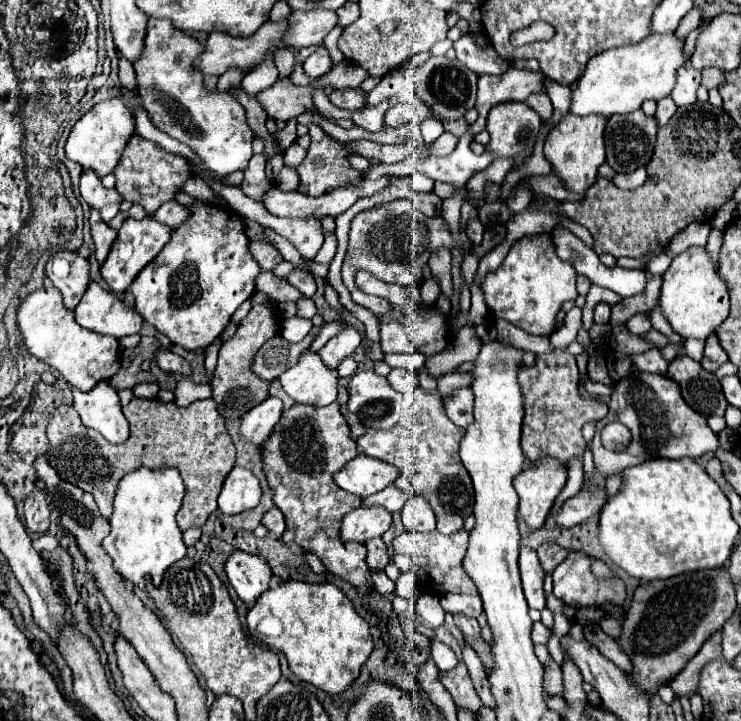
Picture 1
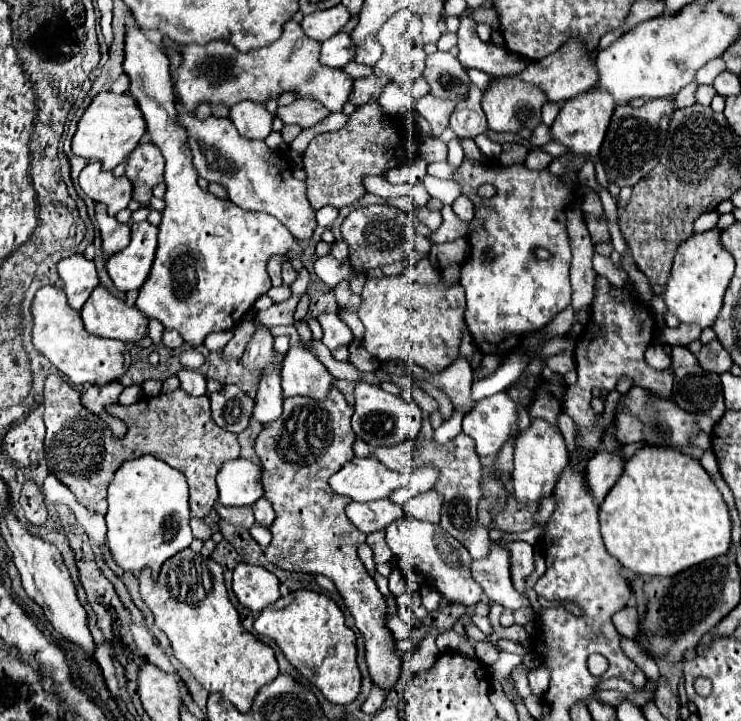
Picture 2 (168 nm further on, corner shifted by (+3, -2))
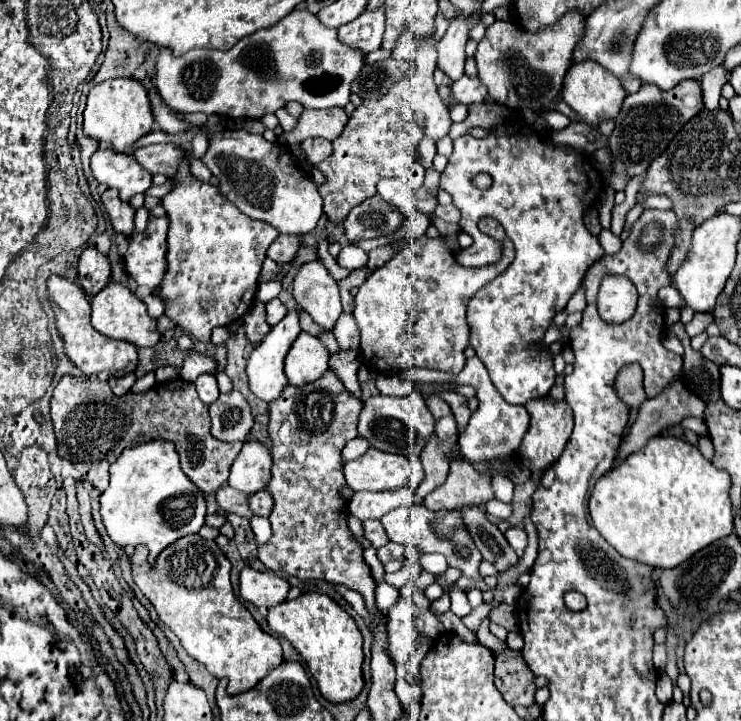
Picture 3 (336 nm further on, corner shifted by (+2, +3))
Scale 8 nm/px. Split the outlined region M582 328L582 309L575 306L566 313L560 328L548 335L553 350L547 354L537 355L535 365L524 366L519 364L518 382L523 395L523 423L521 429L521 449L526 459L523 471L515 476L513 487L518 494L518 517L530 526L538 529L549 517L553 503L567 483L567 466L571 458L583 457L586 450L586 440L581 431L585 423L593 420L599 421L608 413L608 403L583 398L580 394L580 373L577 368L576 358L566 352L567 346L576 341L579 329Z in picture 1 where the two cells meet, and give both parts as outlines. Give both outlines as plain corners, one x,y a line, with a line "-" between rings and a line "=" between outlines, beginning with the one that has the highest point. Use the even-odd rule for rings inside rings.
575,306
566,313
560,328
548,335
553,350
537,355
533,366
519,364
518,382
522,389
524,411
520,444
529,463
537,464
546,457
554,457
562,465
568,465
571,458
583,457
586,450
586,440
581,434
584,424
599,421
608,413
608,403
582,397
576,358
565,350
576,341
581,328
582,309
=
554,457
537,464
525,461
523,471
515,476
513,487
518,494
518,517
538,529
549,517
553,503
567,483
567,466

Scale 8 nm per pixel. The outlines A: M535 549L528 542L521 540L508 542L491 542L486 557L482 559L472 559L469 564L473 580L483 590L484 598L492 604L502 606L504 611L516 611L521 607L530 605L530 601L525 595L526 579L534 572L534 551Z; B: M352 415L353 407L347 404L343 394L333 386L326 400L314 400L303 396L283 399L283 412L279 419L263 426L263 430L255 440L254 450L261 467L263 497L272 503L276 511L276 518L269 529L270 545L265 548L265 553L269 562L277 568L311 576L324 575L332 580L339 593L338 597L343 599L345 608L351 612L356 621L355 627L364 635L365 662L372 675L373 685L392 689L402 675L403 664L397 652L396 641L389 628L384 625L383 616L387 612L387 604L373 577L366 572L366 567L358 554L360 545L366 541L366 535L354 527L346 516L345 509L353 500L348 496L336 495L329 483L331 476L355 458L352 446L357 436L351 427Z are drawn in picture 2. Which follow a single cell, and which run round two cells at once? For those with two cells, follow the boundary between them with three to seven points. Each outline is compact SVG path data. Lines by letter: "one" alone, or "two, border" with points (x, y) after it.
A: two, border (500, 543), (508, 549), (513, 586), (524, 595)
B: one

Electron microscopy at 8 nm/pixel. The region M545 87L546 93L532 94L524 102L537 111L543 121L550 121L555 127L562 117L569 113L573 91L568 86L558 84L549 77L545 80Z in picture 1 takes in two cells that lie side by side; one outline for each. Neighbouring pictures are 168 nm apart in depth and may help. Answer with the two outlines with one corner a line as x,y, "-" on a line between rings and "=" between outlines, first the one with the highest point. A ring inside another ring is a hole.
549,77
545,80
545,87
546,94
549,96
553,106
553,114
549,121
555,127
562,117
569,113
573,91
568,86
558,84
558,82
551,80
=
546,93
532,94
531,97
524,101
525,103
537,111
537,114
542,118
543,121
549,121
553,114
553,106
551,100

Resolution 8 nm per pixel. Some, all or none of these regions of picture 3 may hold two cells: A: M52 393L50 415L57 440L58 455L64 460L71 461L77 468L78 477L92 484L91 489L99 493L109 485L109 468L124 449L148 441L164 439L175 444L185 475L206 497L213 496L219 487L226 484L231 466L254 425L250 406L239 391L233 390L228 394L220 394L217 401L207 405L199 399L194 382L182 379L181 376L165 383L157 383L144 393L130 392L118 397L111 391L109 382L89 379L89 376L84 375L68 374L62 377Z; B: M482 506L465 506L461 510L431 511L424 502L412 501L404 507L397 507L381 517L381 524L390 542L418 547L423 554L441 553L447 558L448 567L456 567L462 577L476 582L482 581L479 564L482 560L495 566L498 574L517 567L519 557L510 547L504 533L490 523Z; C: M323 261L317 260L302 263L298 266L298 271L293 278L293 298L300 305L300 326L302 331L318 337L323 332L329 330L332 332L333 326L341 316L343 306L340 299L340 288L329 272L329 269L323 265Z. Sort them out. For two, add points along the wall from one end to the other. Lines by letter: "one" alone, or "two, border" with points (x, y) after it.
A: two, border (208, 405), (207, 412), (210, 421), (210, 432), (222, 441), (242, 442)
B: two, border (460, 510), (462, 521), (482, 559)
C: two, border (301, 312), (305, 311), (325, 330)

